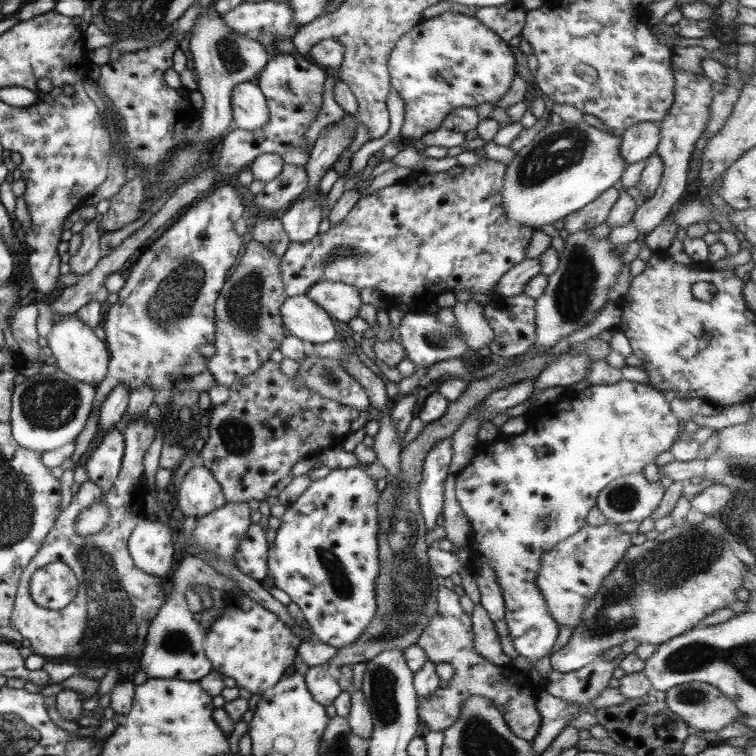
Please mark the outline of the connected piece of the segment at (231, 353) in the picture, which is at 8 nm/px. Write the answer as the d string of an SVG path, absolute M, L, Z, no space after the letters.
M253 239L246 243L243 256L225 279L213 305L215 352L205 359L205 366L210 376L227 388L237 378L257 370L284 337L280 306L287 296L280 275L280 258L259 243Z

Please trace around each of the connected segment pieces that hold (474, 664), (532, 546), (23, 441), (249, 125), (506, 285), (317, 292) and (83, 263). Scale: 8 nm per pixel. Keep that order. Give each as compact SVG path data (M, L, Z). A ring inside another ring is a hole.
M444 586L437 588L437 613L429 625L423 629L415 645L421 648L427 660L447 663L453 668L453 675L446 682L447 687L437 687L430 695L418 698L418 721L423 722L430 732L443 731L459 718L459 707L469 696L487 697L502 714L509 731L518 738L530 743L541 724L541 717L534 707L536 692L540 688L537 680L529 673L512 667L503 668L487 662L473 650L473 635L469 614L463 612L456 596Z
M625 379L615 382L615 384L602 384L602 385L581 385L578 388L577 396L573 398L563 398L561 401L551 403L544 410L538 411L534 417L528 419L527 427L519 434L500 437L492 442L485 442L479 444L476 453L469 461L466 467L461 468L460 471L455 473L454 482L454 497L459 503L463 514L469 519L471 527L471 544L468 548L488 560L492 573L497 578L497 585L501 589L501 597L505 602L505 610L503 612L508 636L511 640L513 649L517 655L523 656L527 662L533 667L541 658L550 657L553 642L558 635L558 626L549 616L545 602L537 586L535 586L535 578L537 578L540 569L540 558L550 549L553 548L558 542L569 538L575 534L583 525L586 524L585 516L587 512L596 506L595 501L599 491L609 481L633 474L634 472L642 472L644 466L653 463L653 458L659 456L661 452L665 452L671 446L675 438L678 438L682 432L682 423L671 414L669 405L665 401L664 395L657 391L655 388L644 385L643 383L635 383Z
M59 370L52 374L34 374L15 382L9 405L10 431L13 440L27 450L47 452L75 439L83 430L92 409L95 389L73 380Z
M254 80L238 82L230 92L232 125L239 131L255 132L269 120L265 97Z
M537 258L524 259L519 265L513 266L497 281L496 296L510 297L523 293L525 283L540 273L539 268Z
M318 280L306 290L306 295L331 318L344 323L356 316L362 305L359 291L342 282Z
M97 217L94 221L86 220L85 226L80 230L81 246L69 258L69 274L82 275L93 269L101 259L99 254L99 232L97 231Z

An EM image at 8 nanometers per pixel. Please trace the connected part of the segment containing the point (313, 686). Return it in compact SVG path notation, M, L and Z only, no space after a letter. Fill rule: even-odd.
M327 665L311 666L303 675L309 694L321 706L329 706L340 693L336 673Z

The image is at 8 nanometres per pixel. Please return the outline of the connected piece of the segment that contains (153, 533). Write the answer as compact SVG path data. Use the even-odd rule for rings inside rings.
M145 517L136 524L128 536L128 553L137 568L145 574L168 579L173 547L170 528L155 517Z

